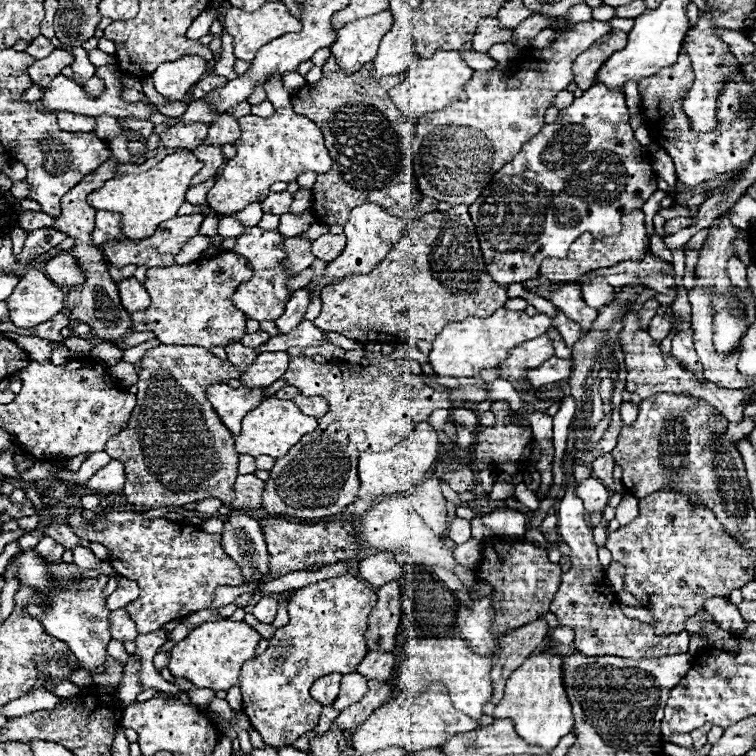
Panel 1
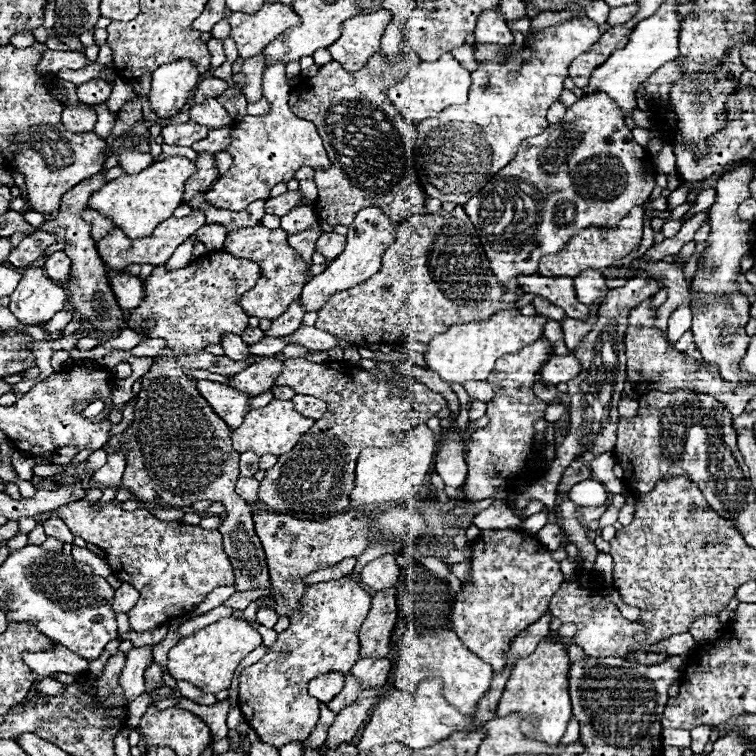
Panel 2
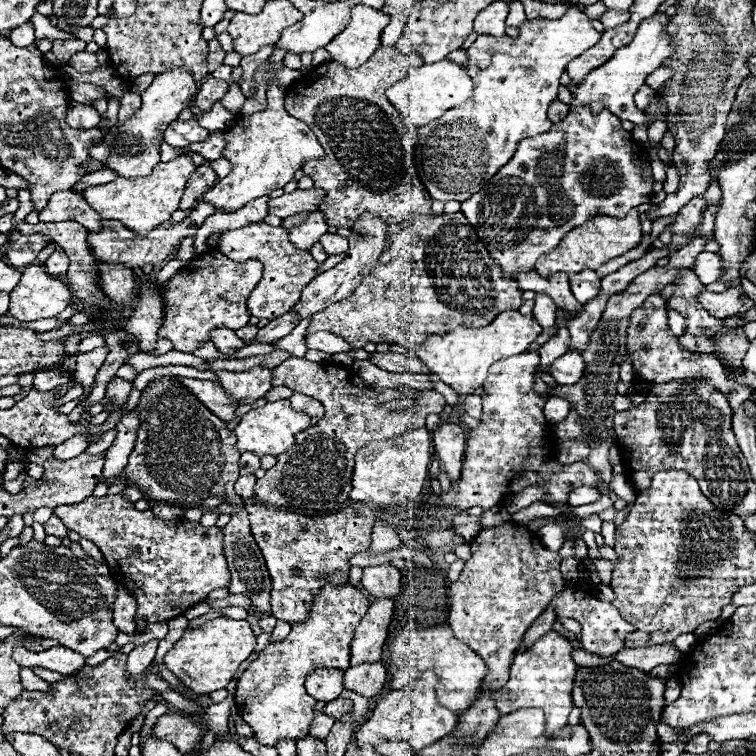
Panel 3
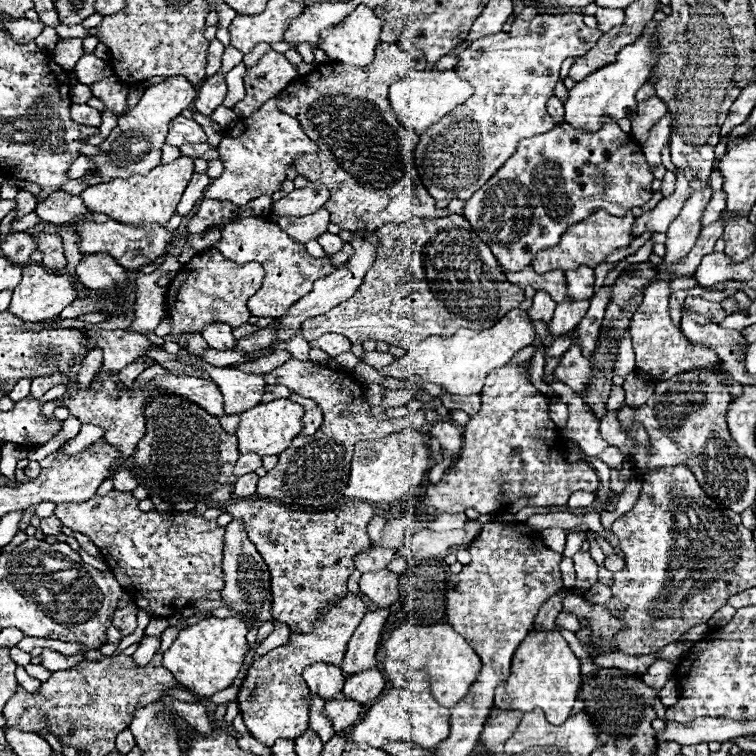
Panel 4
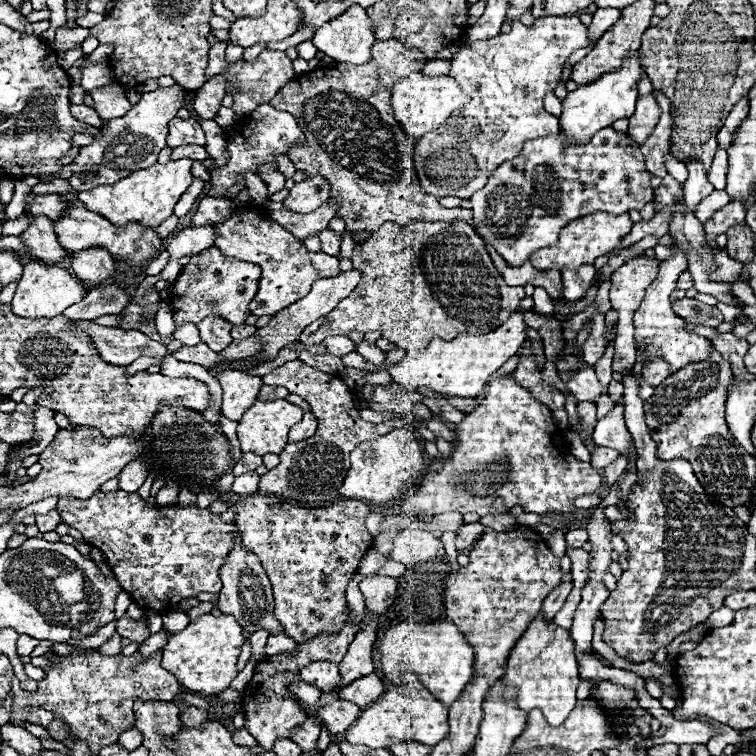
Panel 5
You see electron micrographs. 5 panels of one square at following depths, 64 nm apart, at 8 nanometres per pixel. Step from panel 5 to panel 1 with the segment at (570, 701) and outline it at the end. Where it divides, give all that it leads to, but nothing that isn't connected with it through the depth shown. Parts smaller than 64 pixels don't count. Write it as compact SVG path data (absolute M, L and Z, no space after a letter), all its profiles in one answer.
M536 652L524 660L524 664L512 672L506 682L504 698L494 710L494 718L510 718L516 724L516 732L530 744L538 744L544 750L554 750L558 740L566 736L572 726L572 710L564 690L562 680L562 662L564 658L550 652Z

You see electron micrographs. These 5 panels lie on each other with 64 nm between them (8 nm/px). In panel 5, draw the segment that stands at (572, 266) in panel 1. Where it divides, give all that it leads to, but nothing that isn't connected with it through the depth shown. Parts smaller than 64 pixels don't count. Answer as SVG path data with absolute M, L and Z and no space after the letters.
M596 212L596 214L588 214L584 218L576 218L576 222L570 222L568 226L564 226L564 230L560 232L560 238L554 246L548 246L544 250L536 250L536 254L532 254L530 262L534 268L538 270L550 270L556 266L582 266L582 264L594 264L596 258L612 252L626 234L630 234L632 228L632 220L628 214L604 214L604 212Z

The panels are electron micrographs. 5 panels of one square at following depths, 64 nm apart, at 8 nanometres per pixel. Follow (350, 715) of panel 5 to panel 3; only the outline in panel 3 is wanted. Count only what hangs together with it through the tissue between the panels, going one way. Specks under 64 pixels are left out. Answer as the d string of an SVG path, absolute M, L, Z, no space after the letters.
M342 696L324 706L324 714L332 716L334 720L340 720L344 714L348 714L348 710L352 710L352 700L342 698Z

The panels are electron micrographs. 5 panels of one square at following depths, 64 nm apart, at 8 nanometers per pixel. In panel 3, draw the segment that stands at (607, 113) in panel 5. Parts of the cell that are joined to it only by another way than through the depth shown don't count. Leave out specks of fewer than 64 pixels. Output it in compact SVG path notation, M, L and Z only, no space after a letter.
M654 14L652 18L646 18L640 24L640 30L636 32L634 40L628 46L616 50L614 56L606 64L598 66L596 70L592 70L584 78L584 82L576 84L576 90L572 92L574 98L568 104L570 112L576 110L576 106L588 106L592 110L592 114L596 114L596 110L608 108L620 120L630 120L634 124L644 124L646 116L644 116L644 112L640 112L636 108L634 94L644 84L644 80L648 78L648 74L652 74L656 68L660 68L660 64L668 56L674 54L674 50L670 46L670 36L664 32L664 26L668 24L668 20L670 20L670 16L666 16L666 14Z

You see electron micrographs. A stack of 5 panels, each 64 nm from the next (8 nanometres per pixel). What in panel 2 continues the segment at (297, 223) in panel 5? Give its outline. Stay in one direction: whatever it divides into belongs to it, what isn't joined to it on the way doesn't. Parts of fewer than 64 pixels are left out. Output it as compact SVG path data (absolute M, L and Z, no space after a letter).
M316 222L314 226L310 226L308 230L304 232L296 232L296 234L290 234L288 236L288 244L304 258L304 262L312 262L312 252L314 252L314 246L316 246L316 240L320 238L322 234L322 224Z

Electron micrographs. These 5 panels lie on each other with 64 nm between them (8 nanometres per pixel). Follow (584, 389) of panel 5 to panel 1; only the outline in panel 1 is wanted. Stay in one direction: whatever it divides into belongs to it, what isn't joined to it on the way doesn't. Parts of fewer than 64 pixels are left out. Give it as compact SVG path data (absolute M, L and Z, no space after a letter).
M552 356L540 368L528 370L528 380L534 384L534 388L540 388L544 384L554 384L554 382L566 380L572 370L574 370L574 362L572 360L564 360L564 358Z

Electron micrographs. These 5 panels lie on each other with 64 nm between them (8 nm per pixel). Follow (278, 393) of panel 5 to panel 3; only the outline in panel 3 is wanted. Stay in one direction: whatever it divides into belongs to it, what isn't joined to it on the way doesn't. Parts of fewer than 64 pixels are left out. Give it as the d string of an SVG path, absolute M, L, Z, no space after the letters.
M272 386L272 390L268 390L266 394L266 400L272 402L272 400L282 400L282 398L290 398L294 392L288 390L286 386Z

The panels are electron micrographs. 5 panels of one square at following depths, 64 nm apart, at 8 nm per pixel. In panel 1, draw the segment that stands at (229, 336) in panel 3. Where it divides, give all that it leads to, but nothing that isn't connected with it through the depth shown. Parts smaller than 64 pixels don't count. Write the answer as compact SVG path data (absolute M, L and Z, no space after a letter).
M230 342L226 346L226 352L228 352L228 360L234 364L234 366L240 366L242 370L246 370L258 356L258 352L254 348L248 348L244 346L242 342Z

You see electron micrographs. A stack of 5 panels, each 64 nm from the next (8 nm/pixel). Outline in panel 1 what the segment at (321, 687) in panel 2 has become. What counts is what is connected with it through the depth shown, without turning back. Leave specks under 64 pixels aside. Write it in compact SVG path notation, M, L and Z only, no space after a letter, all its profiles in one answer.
M328 674L318 678L310 688L312 698L318 700L322 706L332 706L332 702L340 692L340 680L342 680L340 674Z

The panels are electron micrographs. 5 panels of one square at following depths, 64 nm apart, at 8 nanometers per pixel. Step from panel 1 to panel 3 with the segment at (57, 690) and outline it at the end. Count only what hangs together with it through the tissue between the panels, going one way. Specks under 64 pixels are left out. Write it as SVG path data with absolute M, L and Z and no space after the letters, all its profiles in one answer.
M28 668L20 670L20 682L24 682L24 690L40 690L42 692L42 690L50 688L48 682L44 682L36 674L32 674L32 670L28 670Z

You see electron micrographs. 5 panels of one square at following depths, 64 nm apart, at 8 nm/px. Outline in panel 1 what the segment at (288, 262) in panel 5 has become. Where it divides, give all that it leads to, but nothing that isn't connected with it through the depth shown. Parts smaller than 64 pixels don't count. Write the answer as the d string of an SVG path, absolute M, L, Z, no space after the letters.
M258 226L252 228L244 228L244 232L240 236L236 236L236 246L234 250L236 254L244 256L248 262L254 264L254 280L242 284L236 294L234 294L234 304L240 306L240 310L246 314L246 318L252 320L270 320L274 322L276 318L280 318L280 314L284 314L286 302L292 296L292 290L288 290L288 280L294 274L286 272L286 254L284 254L284 238L278 230L262 230Z

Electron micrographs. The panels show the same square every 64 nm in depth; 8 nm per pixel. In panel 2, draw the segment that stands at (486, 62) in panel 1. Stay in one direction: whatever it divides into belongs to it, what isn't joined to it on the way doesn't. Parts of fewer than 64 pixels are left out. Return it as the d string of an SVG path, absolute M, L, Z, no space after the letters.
M464 44L464 46L460 46L460 48L456 48L456 52L452 52L452 56L456 58L456 60L460 60L462 62L462 66L466 68L466 70L476 70L478 66L478 62L474 60L474 52L470 52L470 46L468 44Z

